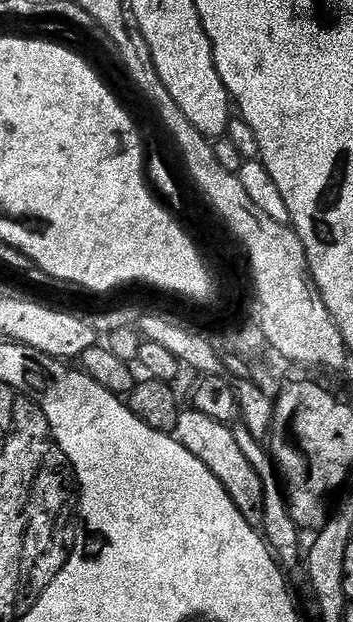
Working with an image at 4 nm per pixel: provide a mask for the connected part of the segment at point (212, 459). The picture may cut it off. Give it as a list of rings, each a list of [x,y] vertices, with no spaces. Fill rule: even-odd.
[[[185,410],[182,411],[177,423],[175,439],[184,448],[191,450],[191,454],[195,454],[195,458],[199,458],[199,462],[203,462],[203,466],[207,466],[207,470],[211,470],[211,474],[215,474],[219,486],[223,486],[223,490],[229,495],[231,502],[235,502],[235,510],[239,510],[239,514],[243,514],[243,518],[247,518],[251,527],[260,529],[264,522],[263,482],[260,481],[254,467],[247,462],[246,455],[239,450],[230,425],[215,422],[215,418],[207,418],[207,414],[202,412]]]

